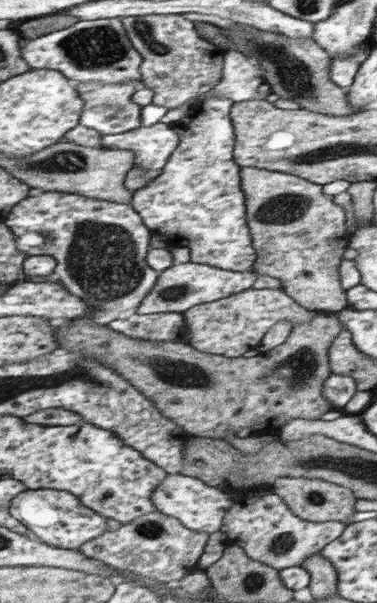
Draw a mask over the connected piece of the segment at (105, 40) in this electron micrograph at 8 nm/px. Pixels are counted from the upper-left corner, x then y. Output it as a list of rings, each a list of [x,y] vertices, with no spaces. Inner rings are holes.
[[[114,18],[78,22],[66,30],[50,32],[46,36],[30,40],[22,47],[22,56],[36,69],[50,68],[64,73],[65,78],[74,85],[122,84],[141,80],[142,55],[126,36],[122,20]]]

